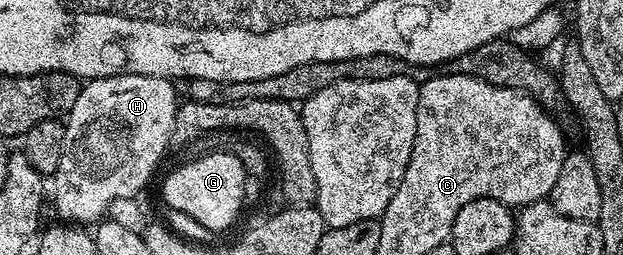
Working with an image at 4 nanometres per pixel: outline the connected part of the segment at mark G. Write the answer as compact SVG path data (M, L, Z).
M211 151L183 164L183 167L176 168L162 183L162 199L167 203L166 207L171 211L188 213L189 217L194 217L213 233L228 230L237 221L238 214L244 211L244 183L247 177L244 166L227 151Z

